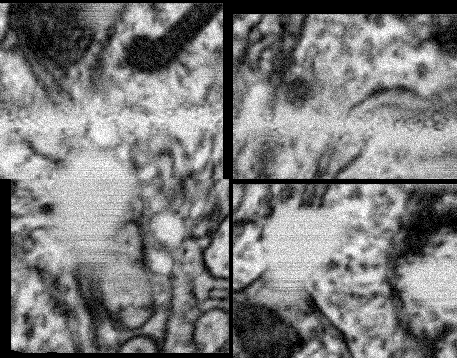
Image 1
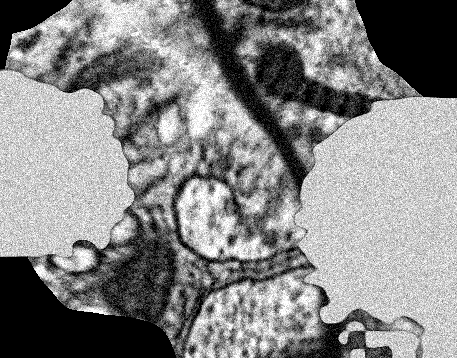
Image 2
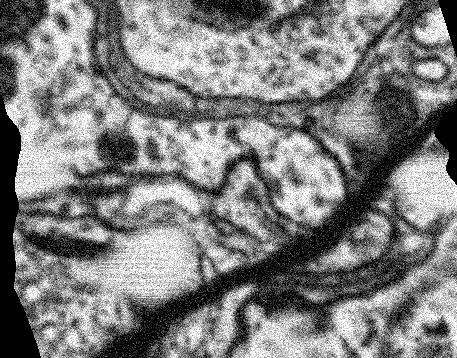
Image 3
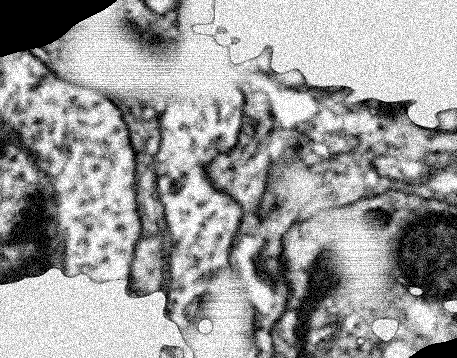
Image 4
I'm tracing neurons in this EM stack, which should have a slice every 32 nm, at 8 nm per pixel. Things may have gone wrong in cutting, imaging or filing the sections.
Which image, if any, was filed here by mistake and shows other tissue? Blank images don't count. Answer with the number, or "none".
none

